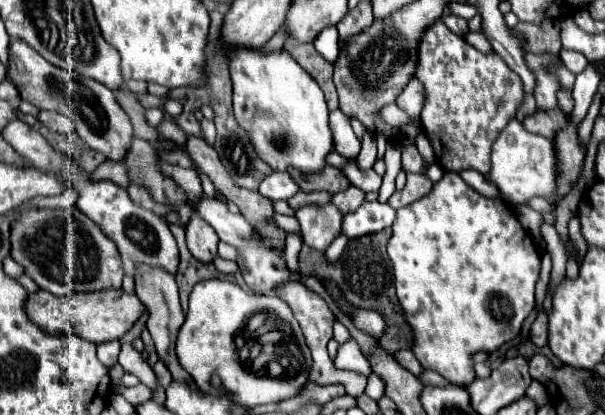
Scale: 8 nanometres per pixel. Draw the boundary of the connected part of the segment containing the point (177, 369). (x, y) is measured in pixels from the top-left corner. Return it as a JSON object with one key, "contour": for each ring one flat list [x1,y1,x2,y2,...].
{"contour":[[144,267,144,271,140,271,140,279,134,279,136,281,136,295,140,297,140,301,148,307,148,313,150,313,150,319,146,323,150,335,152,335,152,341,154,341,154,347,156,347,156,353,160,357,160,361,166,363,168,371,172,373,172,381,182,381,182,383,188,383,192,389,196,389,192,385,190,379,186,379,186,371,180,367,178,359,176,359,176,335,178,335,178,329,180,325,184,323,184,311,180,307,180,299,178,299,178,286,175,281,175,277,168,275,168,271,148,271,148,267]]}

